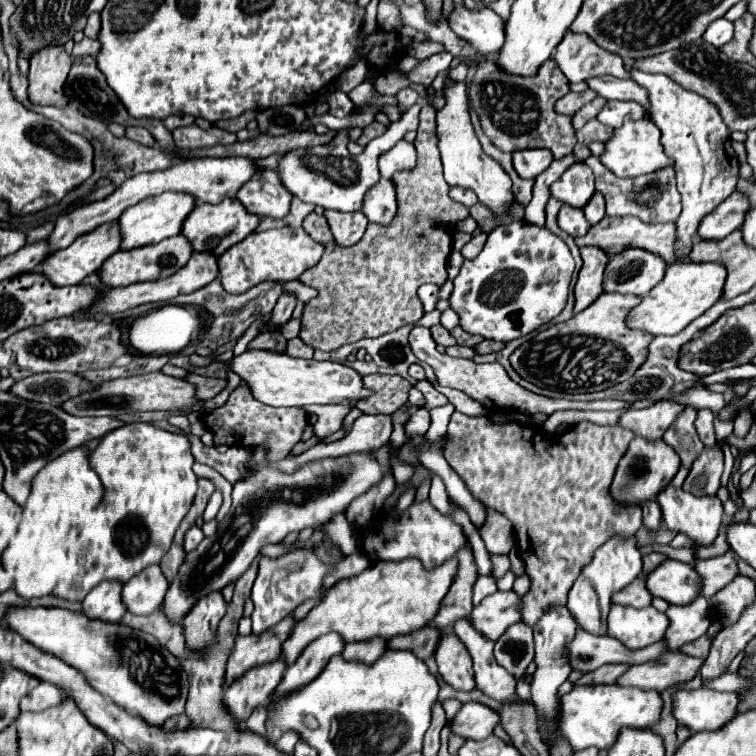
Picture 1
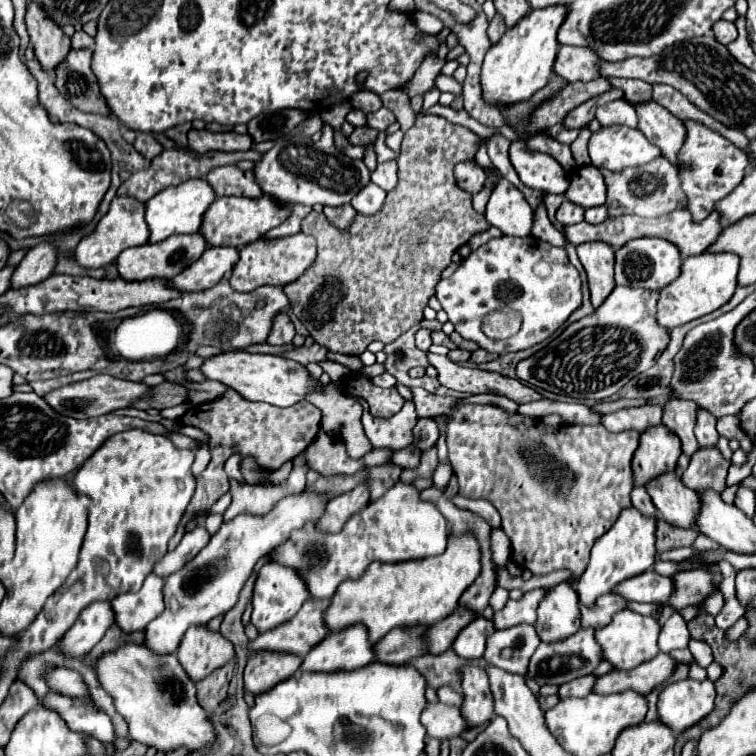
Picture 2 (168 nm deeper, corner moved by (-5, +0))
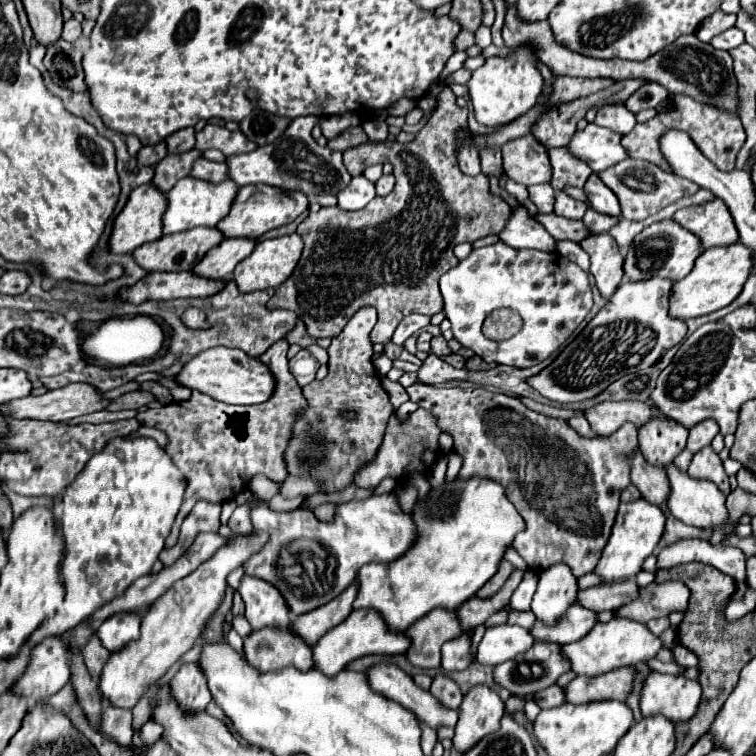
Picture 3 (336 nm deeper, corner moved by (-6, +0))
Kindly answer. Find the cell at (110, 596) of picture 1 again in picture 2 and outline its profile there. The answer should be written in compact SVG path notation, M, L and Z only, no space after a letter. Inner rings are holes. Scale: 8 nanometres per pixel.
M110 601L106 603L90 603L86 611L78 617L78 621L64 635L64 651L74 657L84 657L92 651L92 647L104 637L110 625L114 625L114 611Z

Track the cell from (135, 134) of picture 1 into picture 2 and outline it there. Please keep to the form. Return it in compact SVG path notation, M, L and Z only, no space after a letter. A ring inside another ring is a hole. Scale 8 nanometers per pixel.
M140 133L140 135L136 137L136 141L134 141L134 147L136 147L136 151L140 151L146 159L154 159L154 157L164 149L150 133Z

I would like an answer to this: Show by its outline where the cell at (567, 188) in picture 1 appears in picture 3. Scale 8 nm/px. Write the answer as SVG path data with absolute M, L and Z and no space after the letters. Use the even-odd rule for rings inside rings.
M593 173L591 179L587 181L587 187L583 187L593 209L603 213L603 215L611 215L611 217L619 217L621 215L621 207L619 207L619 199L617 195L605 187L603 181L597 179L597 175Z

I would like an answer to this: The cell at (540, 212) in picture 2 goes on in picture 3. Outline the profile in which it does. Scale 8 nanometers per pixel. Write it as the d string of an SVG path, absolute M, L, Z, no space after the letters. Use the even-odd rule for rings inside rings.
M557 241L557 247L559 247L559 255L567 257L569 261L577 263L585 273L589 273L589 255L581 249L581 245L571 243L571 241L567 241L567 243Z

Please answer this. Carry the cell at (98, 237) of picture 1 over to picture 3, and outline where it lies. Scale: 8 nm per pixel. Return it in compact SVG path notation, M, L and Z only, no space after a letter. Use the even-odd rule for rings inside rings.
M153 183L135 187L129 195L125 209L115 219L113 233L109 239L111 251L113 253L131 253L133 249L137 249L139 245L147 241L157 241L163 235L163 213L165 211L167 211L167 195L163 191L159 191Z

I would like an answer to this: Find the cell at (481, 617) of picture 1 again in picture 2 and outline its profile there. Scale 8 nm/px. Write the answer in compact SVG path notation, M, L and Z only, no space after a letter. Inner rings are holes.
M482 615L474 617L474 621L462 629L452 645L456 655L462 659L480 659L486 649L486 639L492 631L496 631L492 619L486 619Z

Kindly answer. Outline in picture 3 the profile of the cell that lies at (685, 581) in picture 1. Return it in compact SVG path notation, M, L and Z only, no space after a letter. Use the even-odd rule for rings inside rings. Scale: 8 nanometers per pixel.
M625 581L625 583L615 583L615 585L599 585L599 587L589 587L589 589L579 589L577 591L577 603L585 609L591 611L615 611L623 603L629 603L639 595L639 587L635 581Z

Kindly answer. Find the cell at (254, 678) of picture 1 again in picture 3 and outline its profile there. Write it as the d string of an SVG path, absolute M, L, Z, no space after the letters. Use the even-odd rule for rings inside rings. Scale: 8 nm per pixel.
M265 627L253 631L245 639L245 657L261 671L277 671L283 667L307 671L315 667L311 647L293 631L293 627Z

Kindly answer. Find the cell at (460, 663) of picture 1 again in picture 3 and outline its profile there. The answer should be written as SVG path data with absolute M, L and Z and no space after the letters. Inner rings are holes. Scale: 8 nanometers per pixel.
M475 685L459 707L459 721L455 725L453 747L459 753L467 753L483 737L499 729L499 721L505 715L503 701L487 685Z

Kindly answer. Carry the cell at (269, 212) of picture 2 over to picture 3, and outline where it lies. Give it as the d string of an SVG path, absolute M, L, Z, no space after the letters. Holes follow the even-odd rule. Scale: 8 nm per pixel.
M261 183L251 185L251 187L241 187L239 195L235 197L235 207L231 207L231 215L227 215L227 219L223 219L223 223L219 223L217 229L225 237L257 239L271 229L277 229L281 225L291 223L307 207L309 207L309 199L307 199L307 195L303 195L299 191L281 191L281 189L275 189L275 187L261 185Z

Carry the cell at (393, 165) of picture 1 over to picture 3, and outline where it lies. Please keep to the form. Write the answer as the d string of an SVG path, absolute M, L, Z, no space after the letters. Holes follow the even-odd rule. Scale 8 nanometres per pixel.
M383 175L383 177L375 183L375 187L377 187L377 195L387 195L387 193L391 193L393 187L395 187L395 177L393 177L393 175Z

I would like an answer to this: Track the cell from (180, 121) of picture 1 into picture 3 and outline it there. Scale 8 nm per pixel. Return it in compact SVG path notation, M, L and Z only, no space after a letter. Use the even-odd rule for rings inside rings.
M187 127L183 131L177 131L175 135L169 135L165 139L165 143L167 143L169 153L173 153L173 155L181 155L185 151L191 151L195 147L195 129Z

